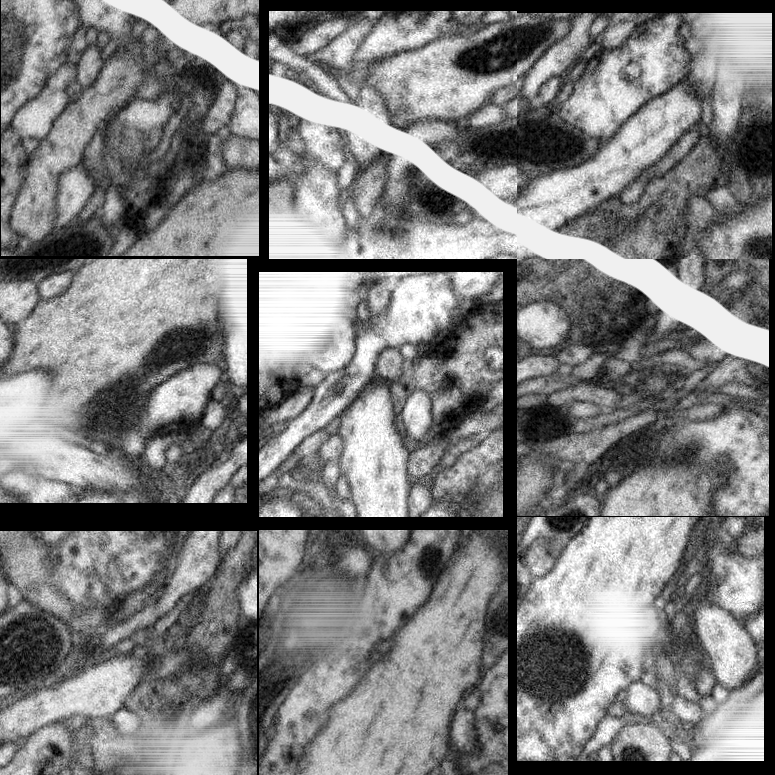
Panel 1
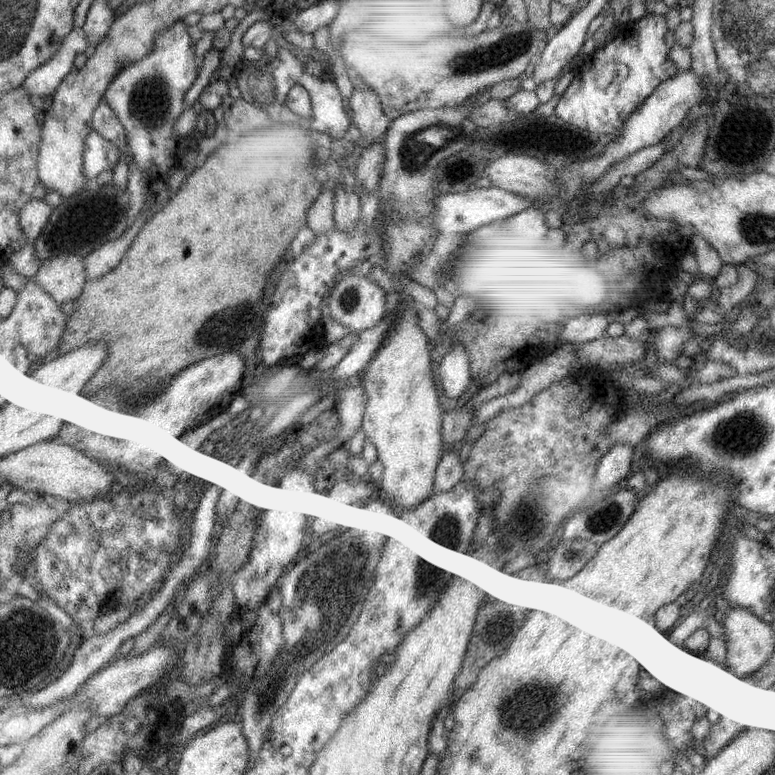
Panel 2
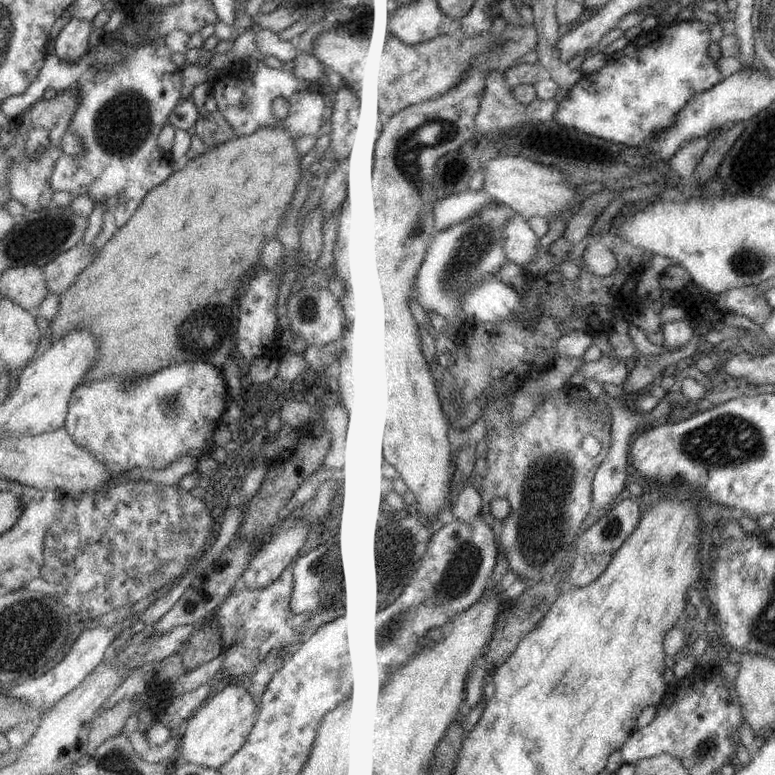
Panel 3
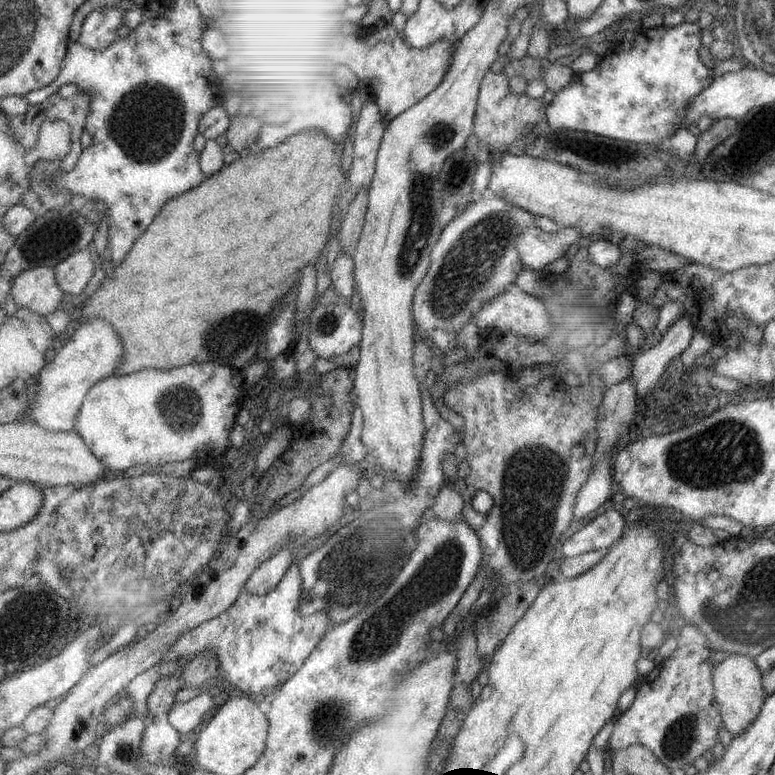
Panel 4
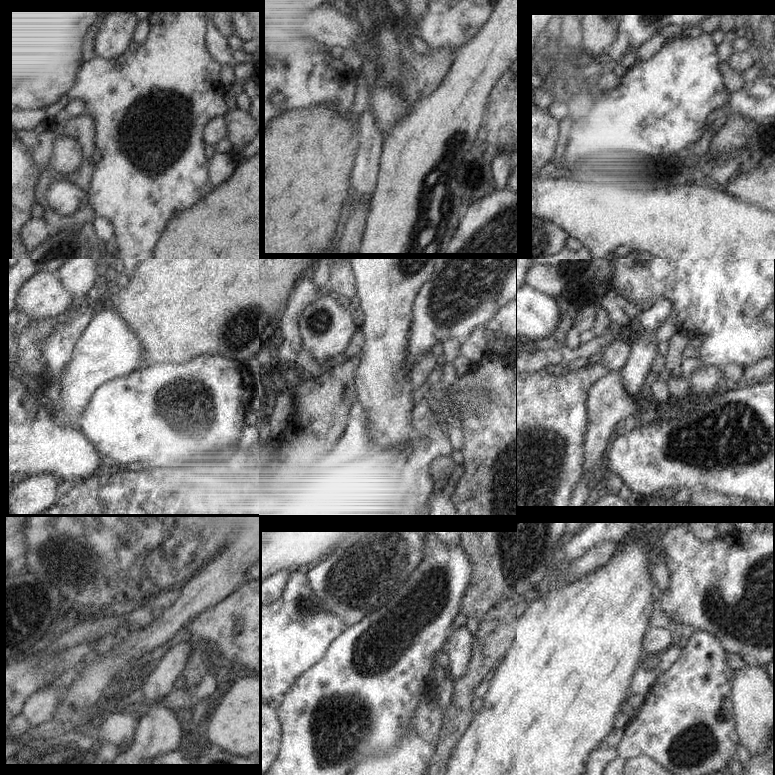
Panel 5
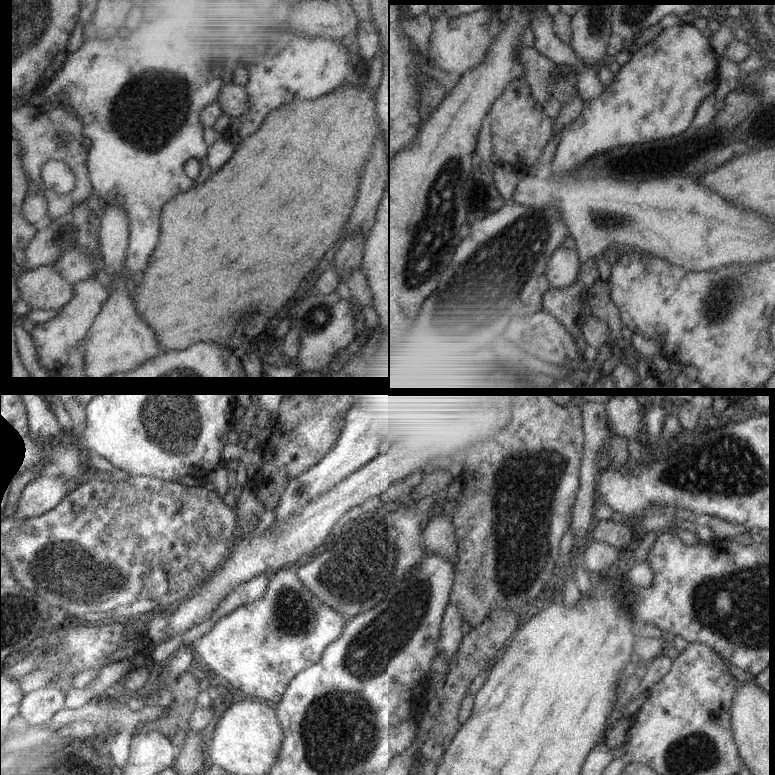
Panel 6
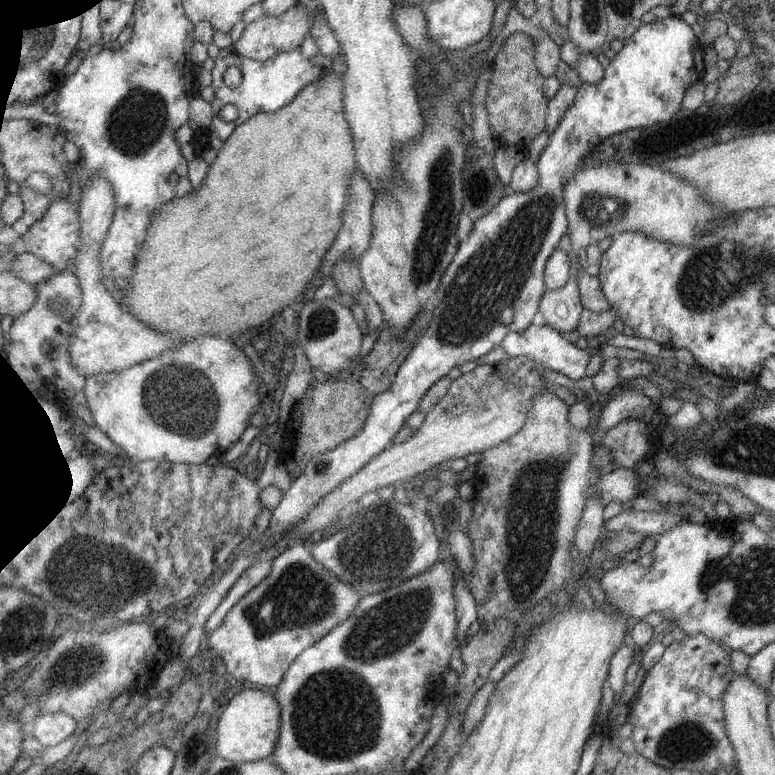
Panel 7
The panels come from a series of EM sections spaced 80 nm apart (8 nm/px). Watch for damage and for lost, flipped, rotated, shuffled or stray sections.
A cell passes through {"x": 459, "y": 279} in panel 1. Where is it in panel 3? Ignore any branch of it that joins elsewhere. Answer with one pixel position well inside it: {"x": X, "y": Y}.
{"x": 520, "y": 244}

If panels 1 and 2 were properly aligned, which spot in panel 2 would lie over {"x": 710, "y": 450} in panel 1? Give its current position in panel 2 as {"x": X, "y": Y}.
{"x": 754, "y": 438}

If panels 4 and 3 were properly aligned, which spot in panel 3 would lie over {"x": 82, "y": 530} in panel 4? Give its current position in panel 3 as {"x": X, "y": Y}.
{"x": 72, "y": 535}

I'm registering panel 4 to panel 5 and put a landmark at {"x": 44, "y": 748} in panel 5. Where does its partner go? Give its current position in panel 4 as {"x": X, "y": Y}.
{"x": 48, "y": 759}

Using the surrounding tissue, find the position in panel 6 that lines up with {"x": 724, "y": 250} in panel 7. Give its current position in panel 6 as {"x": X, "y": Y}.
{"x": 739, "y": 269}

